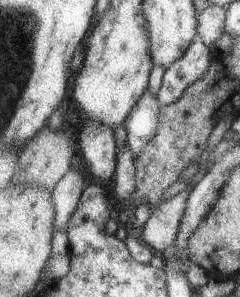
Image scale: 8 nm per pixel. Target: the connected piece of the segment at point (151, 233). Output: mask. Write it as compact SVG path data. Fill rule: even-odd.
M188 185L170 200L160 204L143 226L141 241L160 253L172 248L175 238L179 234L181 218L187 208L187 198L192 191L193 188Z

